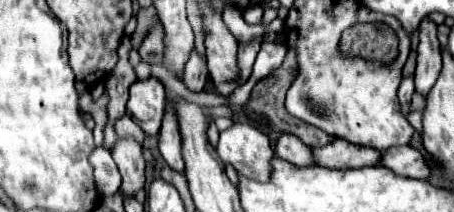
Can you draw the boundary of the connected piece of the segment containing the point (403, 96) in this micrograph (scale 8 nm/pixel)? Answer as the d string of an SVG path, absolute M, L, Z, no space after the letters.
M407 77L407 79L403 79L403 81L401 81L401 85L399 85L399 91L397 91L397 95L399 95L401 111L403 111L405 115L409 113L409 105L411 105L411 95L413 95L413 91L415 91L413 77Z

